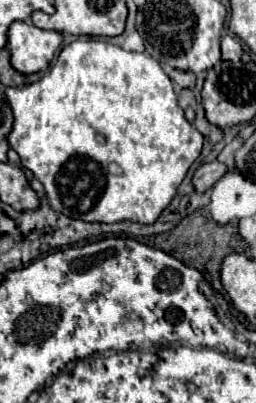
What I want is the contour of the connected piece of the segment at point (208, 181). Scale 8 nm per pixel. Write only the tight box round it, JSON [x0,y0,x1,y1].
[192,160,228,192]

